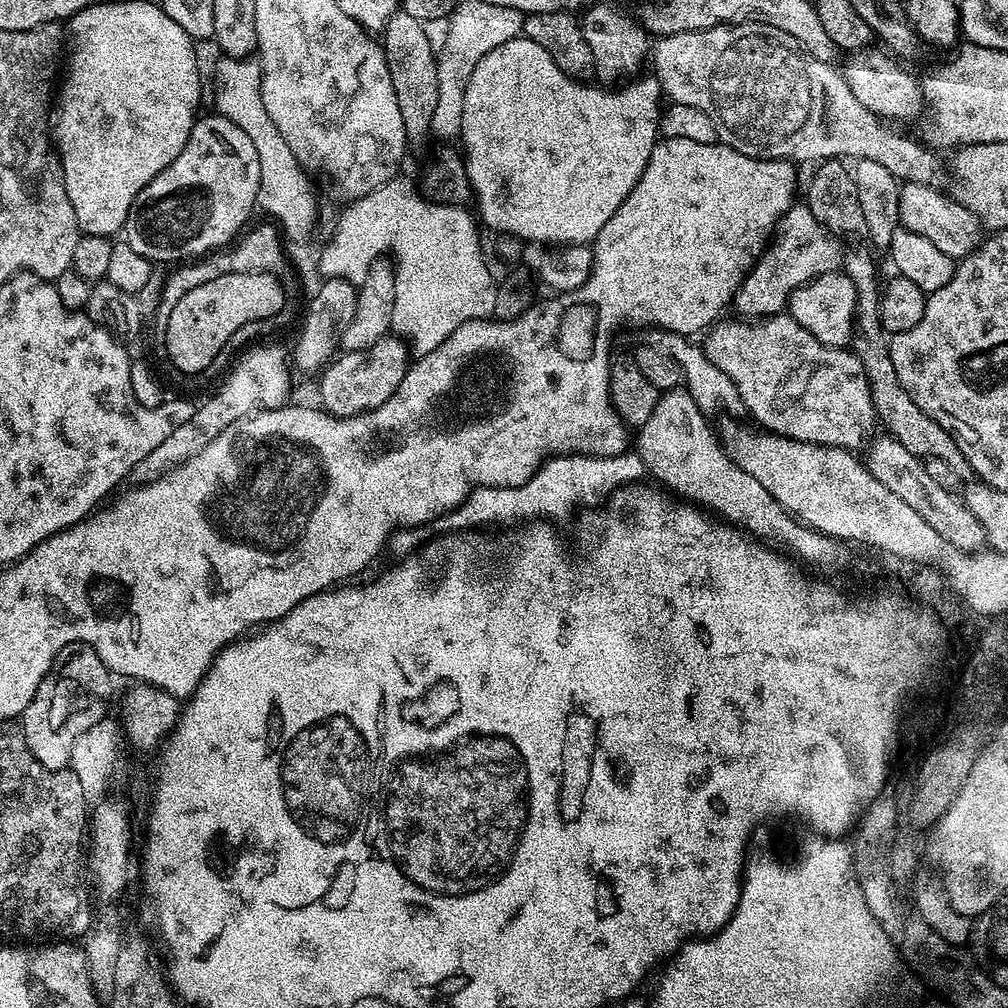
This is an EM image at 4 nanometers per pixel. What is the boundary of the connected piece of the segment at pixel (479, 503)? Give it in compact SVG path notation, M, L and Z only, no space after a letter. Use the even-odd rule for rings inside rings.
M628 450L618 456L590 456L587 454L561 454L544 461L540 468L520 488L473 488L463 504L449 512L446 523L452 530L480 530L483 524L512 524L532 522L539 518L544 522L564 520L579 504L592 506L599 496L607 497L621 486L631 485L641 479L642 465L635 451Z

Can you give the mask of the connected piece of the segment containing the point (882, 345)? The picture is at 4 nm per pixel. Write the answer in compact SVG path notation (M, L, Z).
M852 248L843 253L842 271L856 291L856 322L852 325L852 343L850 351L862 362L862 370L866 370L866 378L870 386L870 394L876 410L879 427L887 435L892 436L910 454L921 458L942 458L946 466L956 473L957 477L969 475L968 459L958 450L954 438L934 418L930 418L922 410L918 410L918 402L906 394L902 382L898 382L898 370L894 370L894 362L888 349L889 337L880 325L881 282L876 281L876 264L872 256L864 248Z

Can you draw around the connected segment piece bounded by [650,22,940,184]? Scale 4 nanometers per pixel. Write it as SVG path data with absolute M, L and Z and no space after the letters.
M751 22L719 24L717 28L694 30L693 32L679 32L678 34L662 36L651 45L651 64L653 68L651 68L651 71L654 73L657 82L660 83L661 93L671 103L690 106L694 110L702 110L702 114L706 114L706 118L710 118L710 122L714 122L714 130L716 131L716 138L719 143L730 146L734 150L738 150L755 160L790 160L793 162L812 160L811 162L823 162L825 160L847 158L849 161L857 162L859 160L870 159L873 162L878 162L879 165L886 166L886 169L890 170L890 173L896 176L900 182L910 184L932 184L935 181L935 176L940 172L940 160L931 152L931 150L933 151L931 147L928 147L929 149L923 148L918 141L911 140L910 137L903 136L900 132L895 132L892 129L895 127L889 126L881 117L875 116L870 110L866 110L866 106L862 106L862 102L858 102L858 98L854 98L854 90L850 90L850 86L845 82L843 75L837 69L835 72L835 67L832 64L818 62L818 58L811 56L801 44L794 38L790 38L790 34L786 34L774 26L753 24Z

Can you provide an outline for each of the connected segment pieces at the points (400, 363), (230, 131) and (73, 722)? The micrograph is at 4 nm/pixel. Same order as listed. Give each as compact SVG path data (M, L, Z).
M389 334L378 338L374 346L364 352L344 352L337 355L319 373L320 400L319 407L332 416L356 416L359 412L369 412L372 408L382 406L397 390L398 382L410 367L410 348L401 337Z
M201 115L197 119L186 146L182 146L182 154L178 154L178 158L174 158L174 162L170 162L170 166L166 166L166 170L157 174L149 184L142 186L130 206L130 214L122 229L123 243L157 265L172 266L223 249L249 223L247 220L252 216L252 208L254 212L257 207L256 195L262 178L258 150L254 150L254 142L250 142L250 134L246 134L246 130L234 126L234 122L225 116L211 115Z
M74 642L70 646L62 646L62 650L57 654L52 669L42 678L30 706L22 714L22 731L26 742L30 746L30 752L46 770L51 772L63 772L69 767L72 759L72 747L90 726L94 726L100 720L109 715L108 703L112 700L112 680L113 673L109 672L108 667L98 658L98 654L90 645L82 642Z

